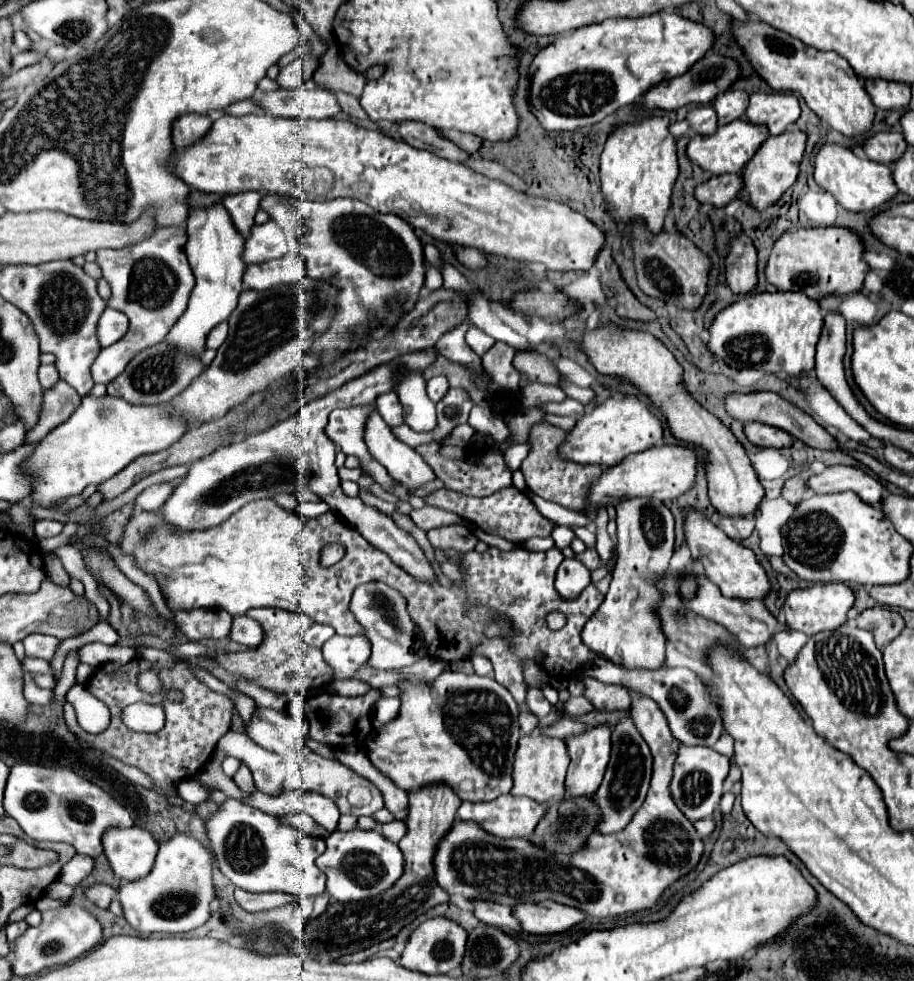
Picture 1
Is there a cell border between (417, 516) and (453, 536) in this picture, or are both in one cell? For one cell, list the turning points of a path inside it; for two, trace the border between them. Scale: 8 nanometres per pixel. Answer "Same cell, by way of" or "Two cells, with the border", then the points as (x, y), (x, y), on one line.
Two cells, with the border (427, 531), (442, 526), (453, 526), (454, 524), (458, 524), (458, 526), (466, 525)

